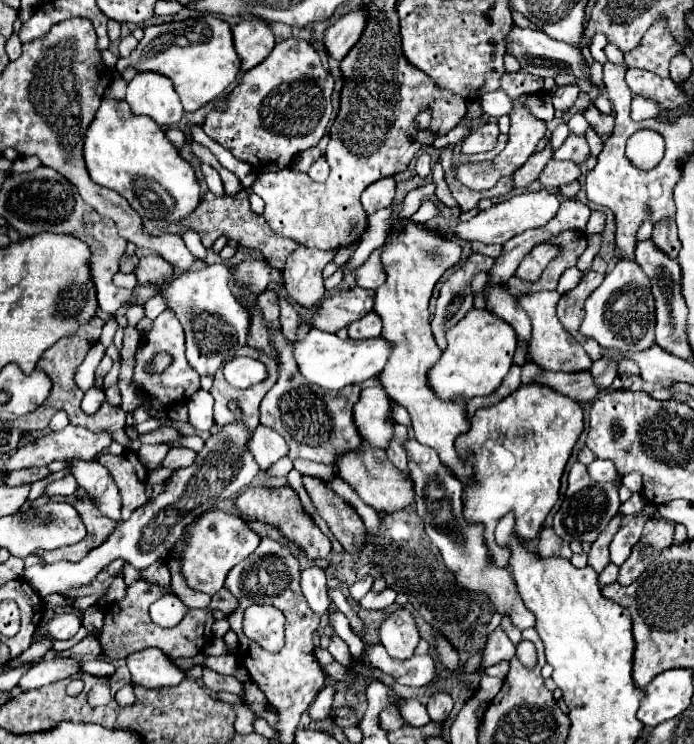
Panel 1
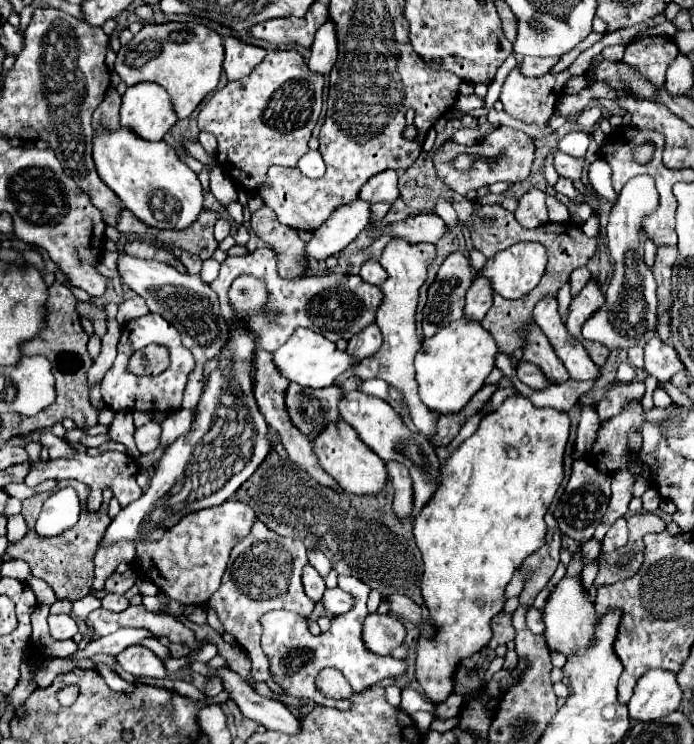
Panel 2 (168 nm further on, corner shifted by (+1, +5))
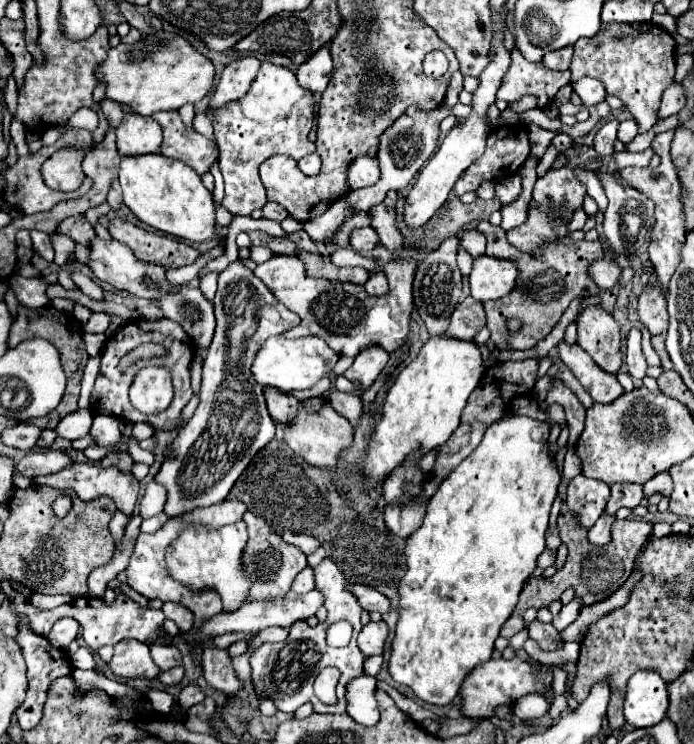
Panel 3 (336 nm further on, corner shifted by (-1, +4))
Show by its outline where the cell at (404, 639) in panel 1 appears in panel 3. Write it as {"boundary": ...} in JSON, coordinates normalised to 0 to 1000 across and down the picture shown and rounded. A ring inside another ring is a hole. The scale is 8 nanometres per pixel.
{"boundary":[[[552,833],[545,836],[533,835],[529,841],[523,841],[514,855],[514,866],[517,874],[526,882],[537,882],[537,879],[552,879],[552,868],[558,860],[558,839]]]}

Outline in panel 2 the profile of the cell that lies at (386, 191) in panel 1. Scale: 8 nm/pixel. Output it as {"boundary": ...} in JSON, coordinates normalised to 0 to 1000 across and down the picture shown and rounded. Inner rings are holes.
{"boundary":[[[558,227],[552,233],[537,235],[520,254],[517,265],[532,273],[566,273],[575,265],[572,251],[572,233],[566,227]]]}

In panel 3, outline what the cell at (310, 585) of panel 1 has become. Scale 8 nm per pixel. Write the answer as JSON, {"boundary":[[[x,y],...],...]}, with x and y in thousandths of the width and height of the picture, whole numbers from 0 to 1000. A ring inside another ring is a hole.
{"boundary":[[[442,761],[442,763],[437,763],[437,766],[425,774],[425,780],[422,780],[422,785],[419,785],[419,793],[428,796],[428,798],[439,798],[439,796],[445,796],[445,793],[451,793],[451,790],[454,790],[451,769],[448,769],[448,763]]]}

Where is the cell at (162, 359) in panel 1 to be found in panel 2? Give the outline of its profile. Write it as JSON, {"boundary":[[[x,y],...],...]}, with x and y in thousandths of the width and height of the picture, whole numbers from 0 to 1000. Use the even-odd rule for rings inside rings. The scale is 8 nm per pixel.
{"boundary":[[[212,464],[209,469],[192,474],[186,485],[186,499],[195,504],[223,507],[244,491],[244,474],[235,464]]]}

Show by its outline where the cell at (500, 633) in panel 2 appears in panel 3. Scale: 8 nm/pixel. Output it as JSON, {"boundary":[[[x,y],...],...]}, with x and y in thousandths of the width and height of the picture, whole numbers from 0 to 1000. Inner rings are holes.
{"boundary":[[[823,688],[808,691],[803,707],[805,707],[808,726],[820,734],[817,755],[794,777],[774,774],[774,777],[762,780],[762,785],[754,790],[754,796],[748,801],[748,812],[742,815],[739,825],[733,828],[733,833],[722,844],[722,855],[728,855],[728,858],[736,858],[736,855],[745,851],[745,847],[751,847],[756,841],[754,823],[759,817],[765,817],[765,815],[771,815],[771,817],[788,817],[797,806],[805,806],[808,798],[817,790],[826,790],[829,801],[837,804],[837,809],[843,815],[878,804],[906,777],[906,772],[912,769],[915,750],[918,750],[924,734],[932,728],[932,723],[938,718],[938,710],[941,710],[935,702],[927,702],[927,699],[886,699],[883,707],[880,707],[880,728],[872,731],[872,734],[854,734],[843,723],[846,710],[837,707],[837,702],[834,702],[834,696],[829,696],[829,691],[823,691]]]}

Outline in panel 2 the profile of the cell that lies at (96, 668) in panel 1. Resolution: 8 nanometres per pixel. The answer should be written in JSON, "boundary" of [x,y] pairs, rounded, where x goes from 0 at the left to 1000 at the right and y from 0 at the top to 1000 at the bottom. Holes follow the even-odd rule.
{"boundary":[[[143,891],[140,894],[140,902],[143,902],[143,907],[154,915],[154,921],[163,926],[163,929],[189,929],[192,926],[192,921],[189,918],[183,918],[183,915],[177,915],[163,899],[157,899],[151,891]]]}

